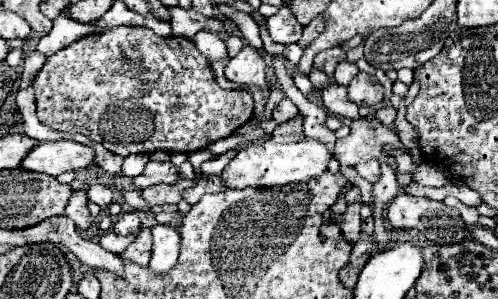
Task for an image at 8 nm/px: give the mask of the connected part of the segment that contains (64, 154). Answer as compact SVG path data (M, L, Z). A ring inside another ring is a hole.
M66 139L40 141L20 163L20 167L26 171L46 173L52 177L90 165L94 165L94 151L86 145Z

